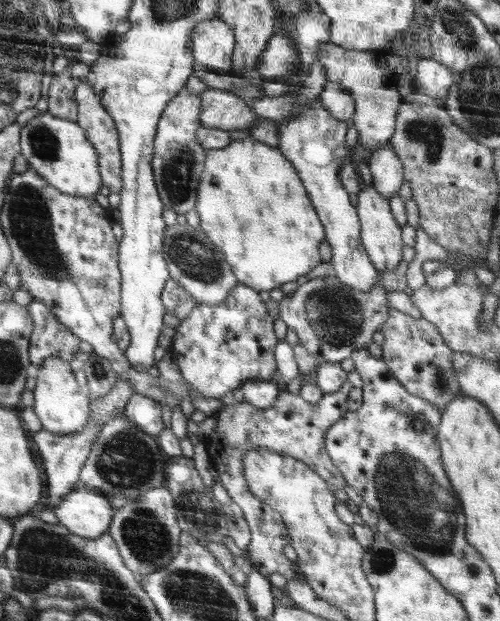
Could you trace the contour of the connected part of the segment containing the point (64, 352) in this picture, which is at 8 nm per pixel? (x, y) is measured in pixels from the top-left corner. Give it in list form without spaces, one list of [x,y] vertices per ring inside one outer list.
[[[34,299],[26,308],[34,323],[28,349],[30,363],[41,367],[49,357],[72,361],[80,343],[73,331],[65,327],[51,308],[39,300]]]

